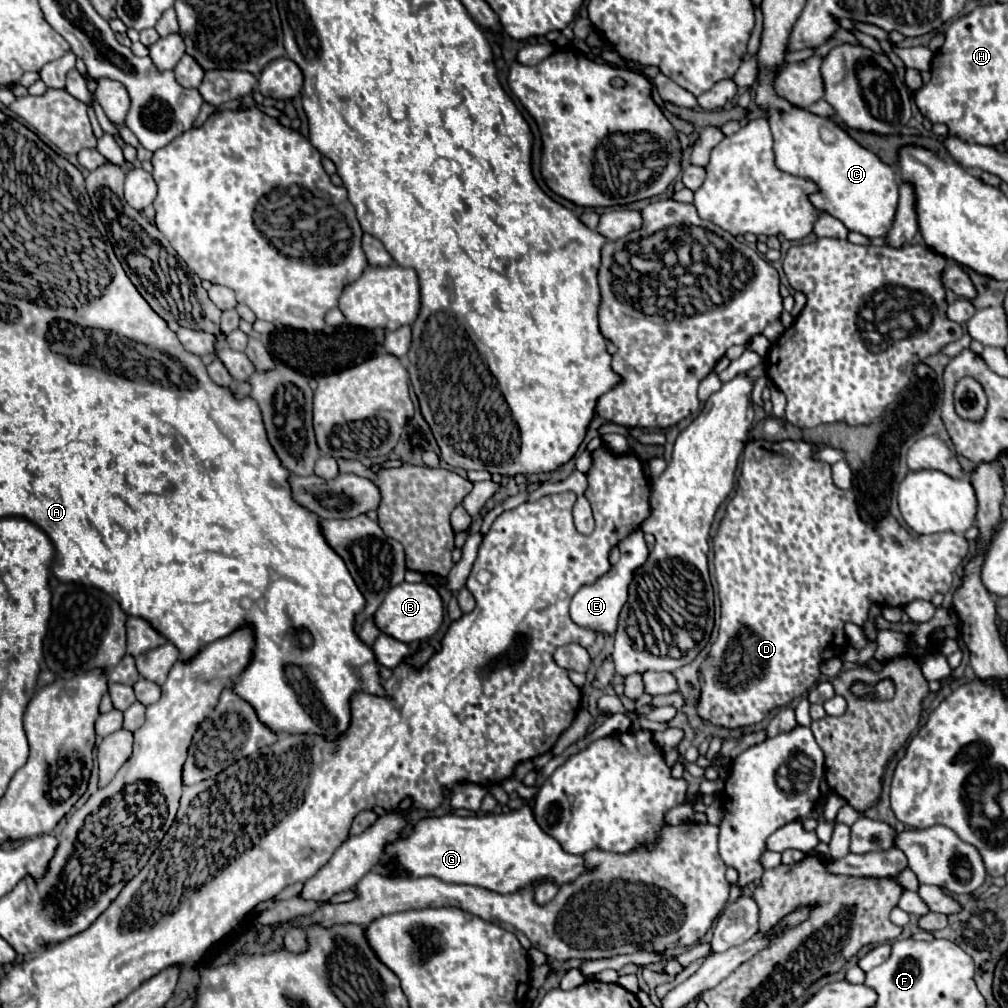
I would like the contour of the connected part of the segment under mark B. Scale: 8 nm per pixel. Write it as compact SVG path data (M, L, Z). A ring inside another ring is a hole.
M427 582L397 584L395 588L391 588L387 592L383 604L375 612L377 628L381 628L381 632L385 632L405 644L411 644L417 640L427 640L429 636L433 636L439 630L441 622L443 622L443 600L441 600L437 588Z

